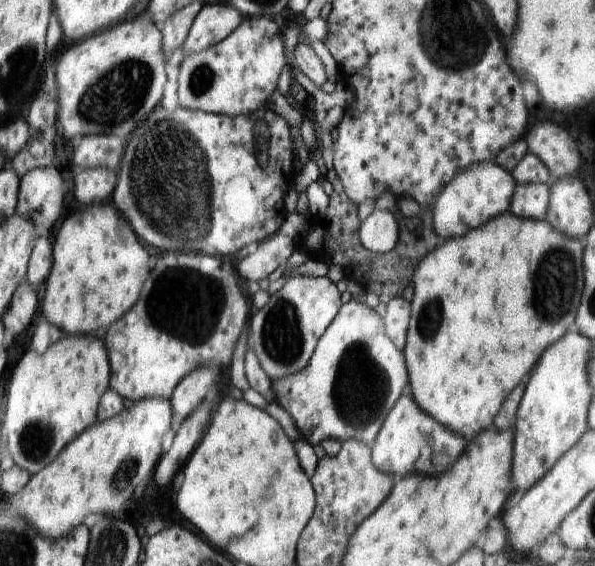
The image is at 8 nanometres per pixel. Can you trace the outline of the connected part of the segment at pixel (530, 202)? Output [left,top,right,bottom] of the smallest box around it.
[509,182,549,219]

